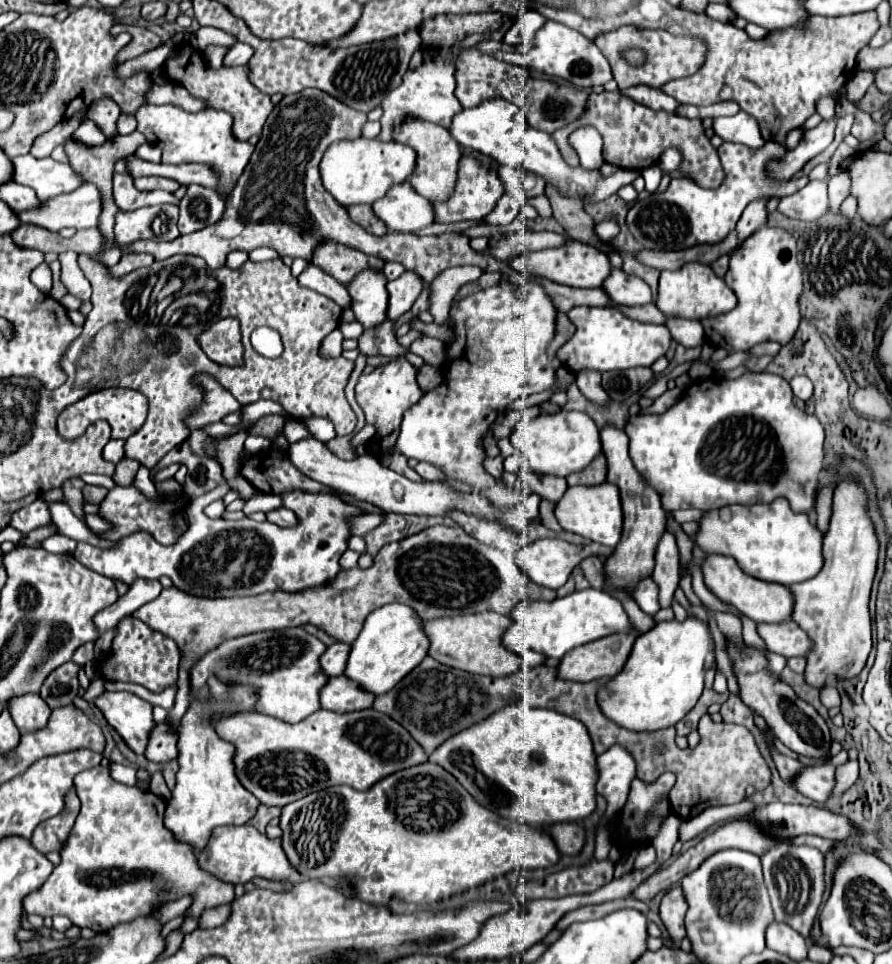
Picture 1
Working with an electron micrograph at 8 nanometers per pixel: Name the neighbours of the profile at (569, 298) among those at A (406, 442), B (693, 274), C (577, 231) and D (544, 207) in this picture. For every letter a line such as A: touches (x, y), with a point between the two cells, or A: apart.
A: touches (550, 297)
B: apart
C: apart
D: apart

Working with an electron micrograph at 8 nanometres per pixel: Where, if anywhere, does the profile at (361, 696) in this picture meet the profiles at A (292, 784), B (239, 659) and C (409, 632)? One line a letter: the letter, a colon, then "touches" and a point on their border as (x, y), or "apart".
A: touches (345, 711)
B: touches (321, 691)
C: touches (359, 685)

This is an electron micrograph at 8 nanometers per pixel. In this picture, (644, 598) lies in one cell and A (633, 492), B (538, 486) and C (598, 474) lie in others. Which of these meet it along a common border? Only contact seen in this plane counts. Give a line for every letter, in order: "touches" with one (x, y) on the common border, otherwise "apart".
A: touches (641, 576)
B: apart
C: apart

